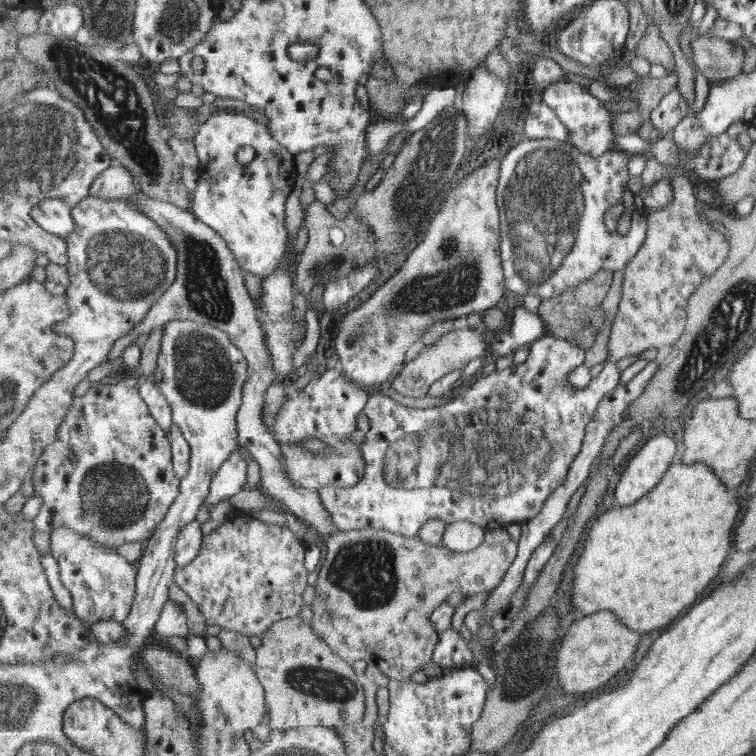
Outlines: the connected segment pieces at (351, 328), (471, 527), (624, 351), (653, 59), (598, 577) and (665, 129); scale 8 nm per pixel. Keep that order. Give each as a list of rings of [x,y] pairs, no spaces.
[[[494,158],[482,164],[469,174],[469,178],[442,196],[434,208],[425,237],[415,245],[405,264],[367,301],[345,313],[335,339],[335,348],[340,355],[339,368],[349,381],[361,386],[383,383],[410,359],[422,334],[435,322],[457,320],[473,313],[483,315],[489,308],[501,306],[503,294],[507,290],[502,265],[502,222],[498,205],[502,159]]]
[[[458,519],[449,522],[441,547],[455,552],[468,552],[479,549],[486,540],[486,529],[469,520]]]
[[[679,175],[674,177],[674,180],[672,180],[672,187],[674,188],[674,201],[669,206],[659,210],[647,210],[647,237],[645,237],[641,245],[641,249],[633,258],[630,259],[624,269],[622,301],[620,302],[616,319],[613,321],[612,331],[608,342],[609,356],[607,365],[610,361],[617,362],[619,360],[623,360],[624,358],[630,357],[631,355],[639,355],[640,352],[645,352],[645,350],[649,350],[649,348],[663,348],[663,346],[672,347],[679,340],[679,337],[686,329],[686,320],[688,319],[688,302],[690,300],[690,296],[702,285],[703,281],[707,280],[707,278],[709,278],[712,274],[715,274],[720,266],[723,266],[723,263],[729,256],[731,248],[729,248],[729,242],[727,242],[727,234],[721,234],[721,232],[717,232],[715,228],[711,228],[711,224],[707,223],[702,214],[697,216],[697,213],[700,212],[700,210],[697,210],[695,207],[695,204],[698,202],[697,189],[699,185],[697,182],[691,177]]]
[[[653,22],[647,24],[645,34],[643,34],[636,50],[639,58],[645,58],[652,64],[662,65],[667,68],[668,74],[676,70],[673,52],[669,48],[667,40],[661,36],[661,30],[657,24],[653,24]]]
[[[675,461],[663,481],[646,496],[631,506],[615,504],[592,522],[573,572],[571,604],[577,608],[577,616],[583,616],[583,612],[613,610],[627,626],[641,634],[661,632],[670,627],[685,608],[693,607],[703,590],[719,577],[721,566],[733,550],[735,526],[741,512],[741,492],[730,491],[706,464],[688,465]]]
[[[677,90],[665,95],[659,106],[652,110],[652,124],[662,134],[662,138],[673,137],[675,127],[688,115],[689,104]]]

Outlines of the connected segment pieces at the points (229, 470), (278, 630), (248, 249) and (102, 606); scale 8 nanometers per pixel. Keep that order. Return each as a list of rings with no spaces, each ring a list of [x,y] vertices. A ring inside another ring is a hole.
[[[239,447],[233,451],[233,455],[227,459],[227,463],[219,469],[219,473],[215,475],[207,496],[206,504],[208,508],[221,502],[221,500],[229,499],[234,494],[239,494],[243,490],[247,482],[247,459],[243,457],[243,447]]]
[[[301,617],[287,618],[274,625],[261,636],[262,644],[256,649],[255,669],[266,688],[270,728],[289,730],[301,727],[340,726],[342,723],[361,722],[366,717],[364,676],[356,673],[354,665],[337,654],[332,646],[317,636],[310,623]]]
[[[218,109],[209,120],[200,124],[193,141],[200,158],[200,167],[194,190],[195,198],[192,200],[192,213],[227,241],[227,246],[230,246],[243,271],[265,279],[290,257],[293,243],[289,243],[289,232],[285,228],[285,205],[293,192],[294,184],[300,181],[295,167],[295,155],[277,142],[268,125],[230,109]],[[243,146],[252,146],[255,150],[253,160],[247,164],[237,162],[237,152]]]
[[[64,526],[51,533],[50,552],[60,565],[64,585],[72,592],[76,622],[87,625],[103,621],[123,623],[130,616],[137,589],[135,563],[116,554],[107,544],[97,543]]]

